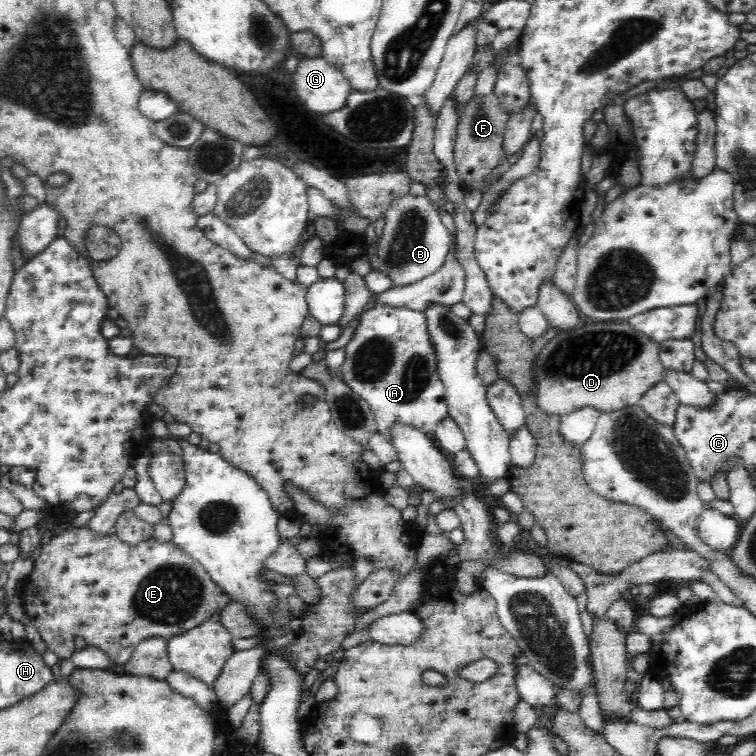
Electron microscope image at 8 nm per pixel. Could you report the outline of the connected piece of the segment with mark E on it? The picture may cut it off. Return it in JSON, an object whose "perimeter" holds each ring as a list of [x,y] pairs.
{"perimeter":[[[84,526],[59,531],[41,550],[40,555],[34,561],[31,573],[24,579],[21,600],[23,601],[25,614],[31,618],[31,622],[38,629],[41,639],[46,644],[47,650],[55,652],[59,659],[71,658],[71,654],[74,652],[73,638],[74,636],[82,636],[87,644],[97,646],[112,662],[115,662],[116,665],[122,665],[124,662],[130,660],[140,641],[148,640],[150,637],[172,638],[176,634],[188,632],[191,628],[200,626],[200,624],[204,624],[204,622],[210,620],[222,605],[217,601],[219,594],[220,590],[214,584],[206,569],[200,563],[190,558],[190,556],[172,541],[164,543],[152,538],[129,545],[118,539],[115,534],[96,537],[90,529],[86,529],[86,526]]]}

